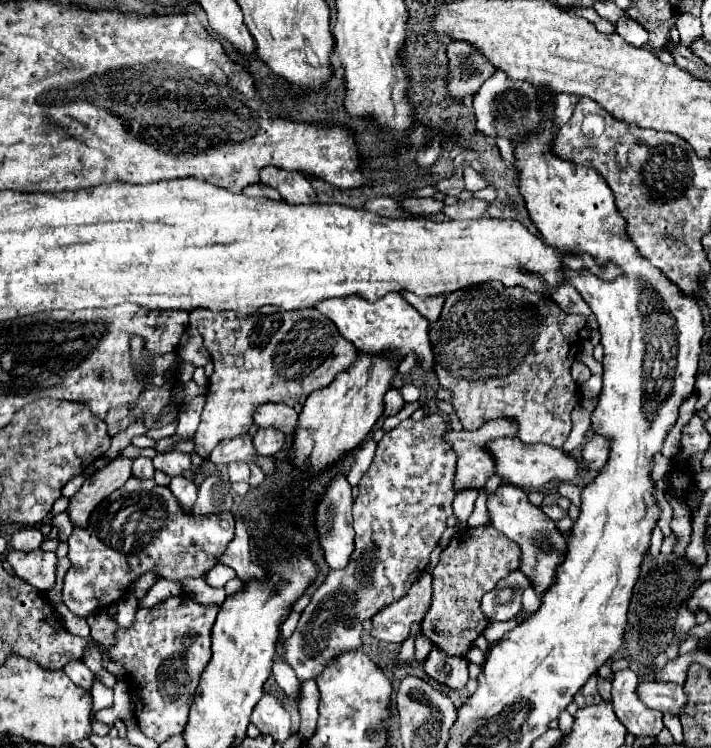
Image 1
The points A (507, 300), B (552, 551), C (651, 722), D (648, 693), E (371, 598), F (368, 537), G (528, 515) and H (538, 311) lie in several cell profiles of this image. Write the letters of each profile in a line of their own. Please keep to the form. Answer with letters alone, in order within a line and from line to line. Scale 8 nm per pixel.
A H
B G
C
D
E F

